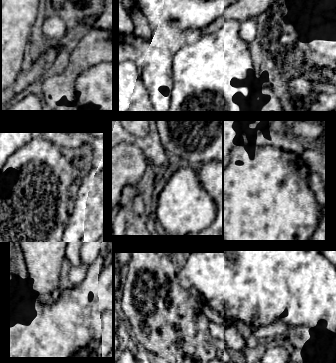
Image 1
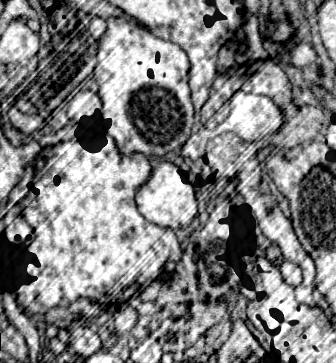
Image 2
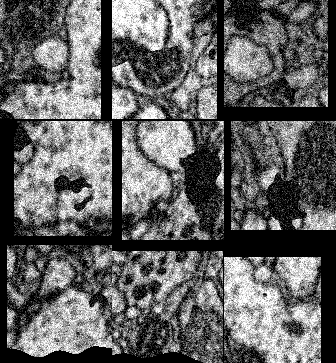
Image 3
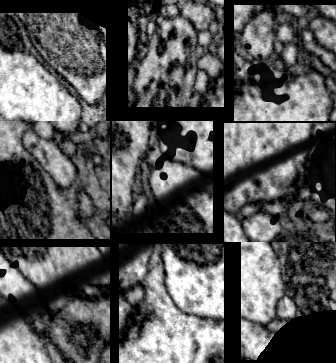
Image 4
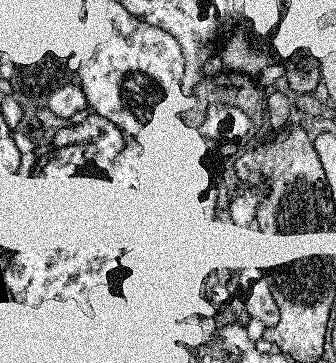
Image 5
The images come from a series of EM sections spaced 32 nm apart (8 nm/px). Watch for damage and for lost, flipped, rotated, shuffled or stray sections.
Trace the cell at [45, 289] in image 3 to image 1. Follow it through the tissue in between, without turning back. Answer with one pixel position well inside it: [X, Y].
[275, 359]

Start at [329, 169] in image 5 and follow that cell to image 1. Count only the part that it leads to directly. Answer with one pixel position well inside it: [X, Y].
[1, 146]

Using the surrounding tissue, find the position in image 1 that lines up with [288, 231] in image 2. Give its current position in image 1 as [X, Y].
[70, 226]

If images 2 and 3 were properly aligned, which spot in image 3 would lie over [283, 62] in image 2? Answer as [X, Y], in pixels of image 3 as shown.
[286, 12]

